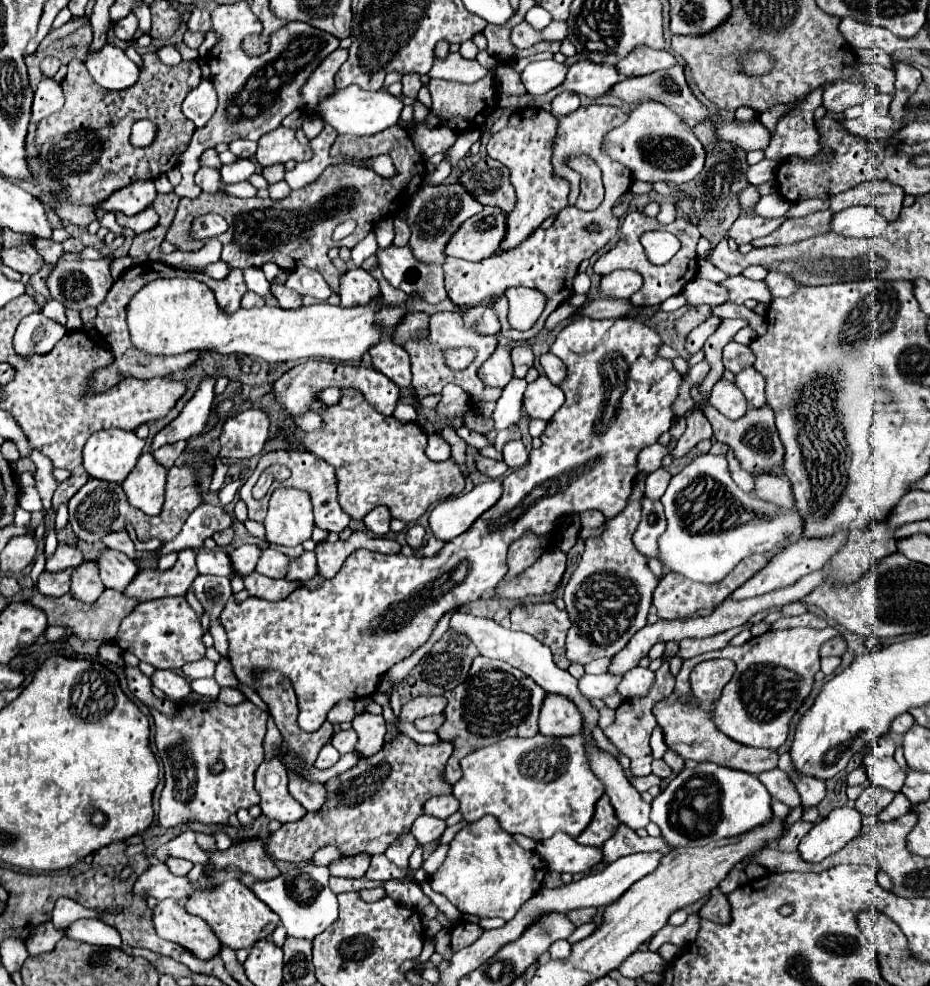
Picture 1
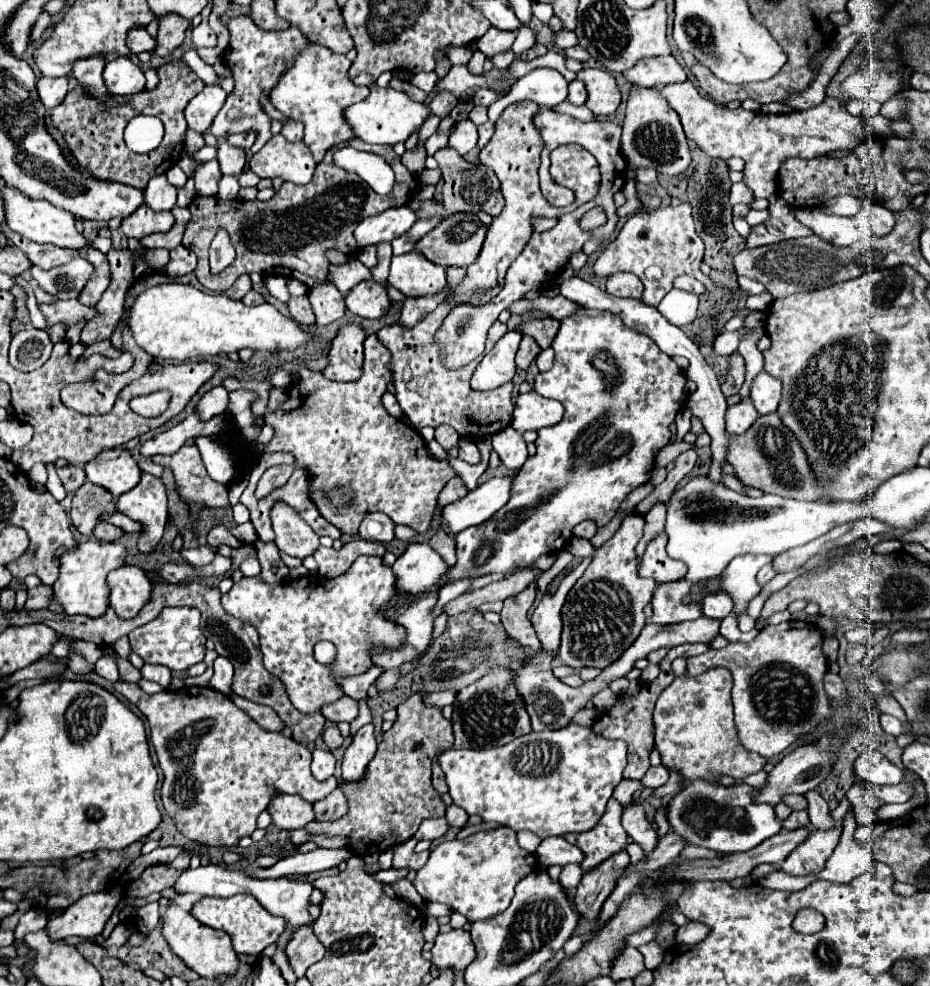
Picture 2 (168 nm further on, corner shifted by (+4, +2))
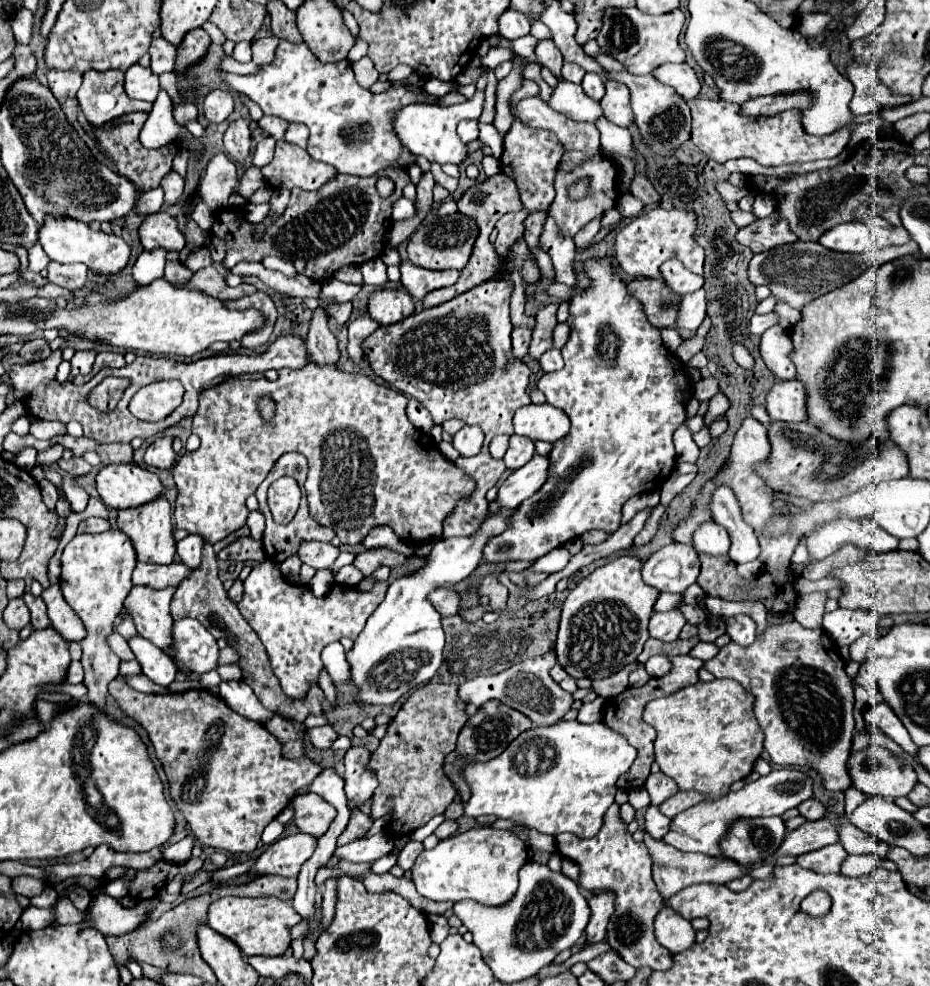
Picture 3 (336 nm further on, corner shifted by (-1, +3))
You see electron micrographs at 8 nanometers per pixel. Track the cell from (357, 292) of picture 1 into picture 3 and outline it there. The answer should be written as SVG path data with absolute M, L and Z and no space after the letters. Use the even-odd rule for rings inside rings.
M379 288L371 292L367 310L379 324L395 324L413 312L413 302L403 288Z

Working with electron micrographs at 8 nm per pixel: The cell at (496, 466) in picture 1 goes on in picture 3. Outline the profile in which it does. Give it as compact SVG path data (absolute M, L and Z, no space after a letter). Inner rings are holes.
M463 426L453 436L453 446L461 452L461 456L477 456L483 444L483 432L477 426Z

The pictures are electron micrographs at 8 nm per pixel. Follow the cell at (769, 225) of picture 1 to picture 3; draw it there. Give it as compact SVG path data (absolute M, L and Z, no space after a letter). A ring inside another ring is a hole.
M719 181L716 184L716 189L723 196L725 202L739 202L741 198L745 198L749 194L747 188L737 188L737 186L731 186L728 181Z

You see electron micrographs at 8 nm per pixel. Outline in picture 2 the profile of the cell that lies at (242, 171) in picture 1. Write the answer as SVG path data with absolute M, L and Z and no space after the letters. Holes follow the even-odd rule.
M222 141L218 147L218 161L224 175L238 177L246 167L246 151L230 145L228 141Z

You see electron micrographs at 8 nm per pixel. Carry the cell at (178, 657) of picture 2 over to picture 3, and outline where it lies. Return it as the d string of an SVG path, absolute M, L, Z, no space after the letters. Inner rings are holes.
M195 618L173 622L173 658L191 672L203 674L217 668L217 640Z

